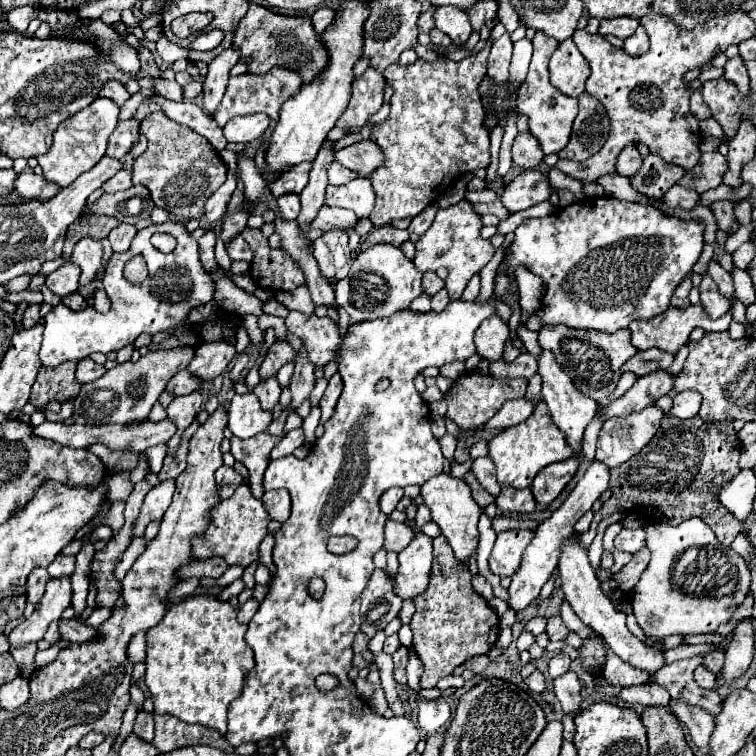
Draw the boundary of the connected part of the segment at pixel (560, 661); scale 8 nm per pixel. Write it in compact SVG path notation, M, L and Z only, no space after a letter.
M564 652L556 654L556 656L550 660L550 676L552 676L552 678L568 672L568 668L570 668L570 656L564 654Z

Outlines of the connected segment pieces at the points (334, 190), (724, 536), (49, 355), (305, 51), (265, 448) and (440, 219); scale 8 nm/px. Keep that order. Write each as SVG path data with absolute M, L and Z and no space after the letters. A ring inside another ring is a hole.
M356 178L344 186L326 186L324 206L340 206L350 208L358 214L358 218L370 216L374 206L374 190L368 178Z
M666 414L650 444L628 462L610 470L612 498L594 514L589 530L581 534L581 544L588 550L597 534L598 522L612 512L622 510L634 514L638 520L670 522L674 526L696 516L712 528L724 546L730 546L740 532L740 520L728 512L716 496L720 486L740 472L740 450L732 420L704 422L698 416L692 420L680 420Z
M166 220L164 224L150 224L148 228L138 230L132 240L130 250L124 254L112 254L106 272L104 272L104 290L112 302L110 312L100 314L94 306L86 306L80 312L68 310L64 304L54 306L44 316L44 340L40 350L40 360L44 366L58 366L68 360L82 360L94 352L118 352L120 348L132 344L140 334L156 334L170 328L178 328L180 332L190 332L190 326L182 326L188 318L188 312L196 306L202 306L212 300L214 296L214 282L212 276L202 268L198 260L198 242L186 230L186 222L172 222ZM156 232L172 234L178 240L178 246L170 254L158 252L150 244L150 236ZM140 254L148 266L150 276L144 282L132 284L124 278L124 266L134 256Z
M250 4L248 14L240 20L240 26L234 32L232 44L240 48L242 58L250 56L250 74L266 74L272 66L286 66L300 72L304 82L310 82L328 64L326 50L312 28L310 16L282 16L258 4Z
M268 432L256 434L248 440L240 440L240 438L232 438L232 456L236 458L236 462L242 462L248 472L250 472L250 490L254 498L262 498L264 488L262 488L262 478L264 478L264 470L270 462L270 452L274 446L278 446L278 442L282 440L284 434L280 436L270 436Z
M462 200L454 206L448 206L444 210L438 210L430 230L426 234L420 236L420 240L416 242L416 258L414 258L414 266L420 272L436 272L440 266L448 268L448 282L446 282L446 290L450 294L450 300L458 300L466 288L466 284L470 282L470 278L474 274L478 274L494 256L494 246L490 244L490 240L482 240L480 238L480 230L482 230L482 220L480 216L472 210L468 200Z

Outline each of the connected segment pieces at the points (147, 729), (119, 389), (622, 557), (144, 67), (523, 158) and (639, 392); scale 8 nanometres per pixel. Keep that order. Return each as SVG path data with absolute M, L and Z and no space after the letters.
M140 710L136 716L134 734L146 742L152 742L152 738L154 738L154 714Z
M172 348L172 350L156 350L142 356L138 362L124 362L116 368L108 370L102 378L98 378L92 384L84 384L78 396L78 412L72 414L74 422L88 424L88 426L100 426L100 424L130 424L134 420L142 422L148 418L154 402L164 392L168 380L184 370L190 360L194 358L194 348Z
M612 550L612 554L614 554L614 566L610 568L612 574L618 574L618 572L624 568L624 565L626 565L633 556L627 552L618 552L618 550Z
M152 61L150 64L141 63L141 70L136 78L136 80L140 80L143 78L157 78L162 75L162 71L159 69L157 64Z
M522 132L514 138L512 144L512 162L516 166L520 166L522 170L530 170L536 168L542 162L542 150L540 144L536 142L536 138L532 138L530 132Z
M656 370L652 374L640 376L636 380L636 384L616 402L612 402L606 408L600 408L604 412L606 418L614 418L614 416L626 416L630 412L636 410L644 410L646 406L654 404L660 396L668 394L674 388L674 378L676 374L668 372L668 370Z

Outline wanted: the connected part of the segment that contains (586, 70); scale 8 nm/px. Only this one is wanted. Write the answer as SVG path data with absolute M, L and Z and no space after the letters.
M564 40L550 58L550 82L566 96L580 96L590 76L590 66L572 40Z

